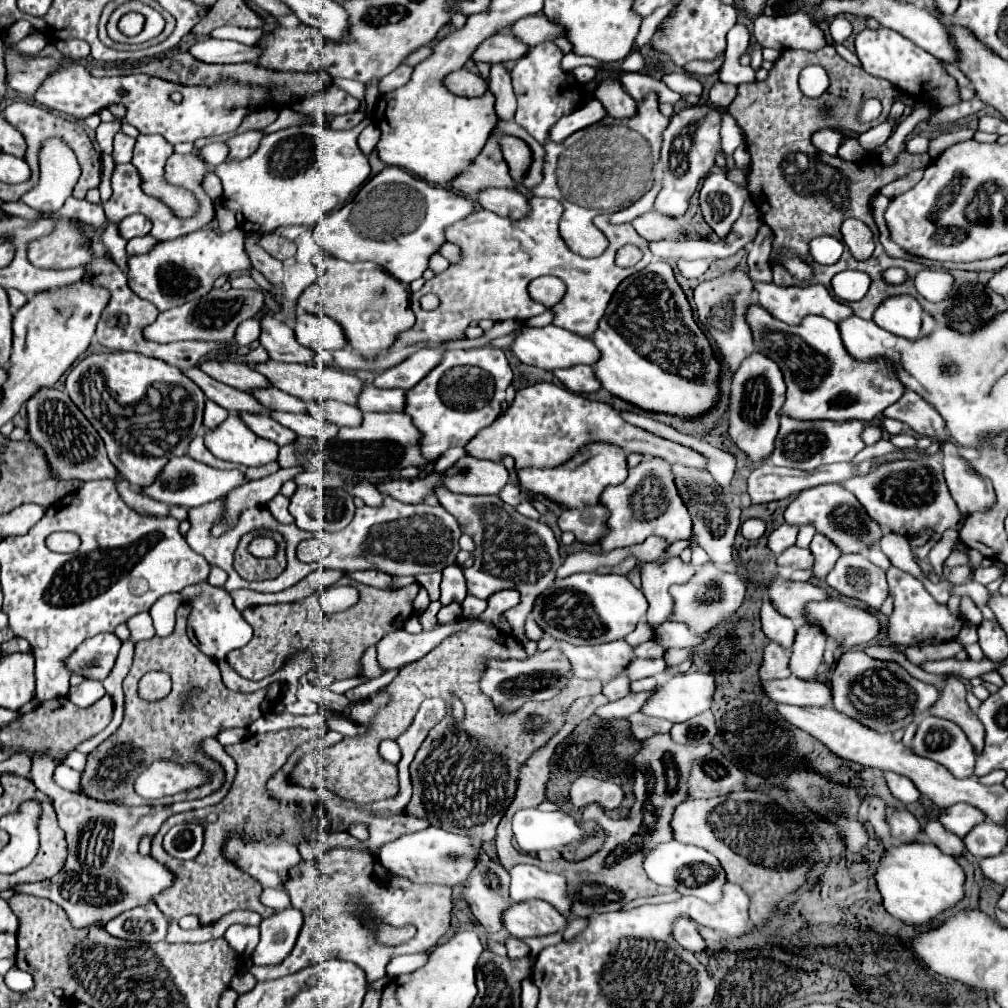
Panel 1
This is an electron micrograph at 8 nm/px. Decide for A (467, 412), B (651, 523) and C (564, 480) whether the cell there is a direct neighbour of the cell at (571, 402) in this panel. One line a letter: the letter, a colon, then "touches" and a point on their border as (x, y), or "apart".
A: touches (479, 431)
B: touches (659, 457)
C: touches (574, 455)

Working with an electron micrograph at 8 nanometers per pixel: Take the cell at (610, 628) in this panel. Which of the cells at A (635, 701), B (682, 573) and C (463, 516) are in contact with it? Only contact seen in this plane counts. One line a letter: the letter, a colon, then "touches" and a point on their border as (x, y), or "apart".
A: apart
B: touches (647, 602)
C: touches (540, 595)

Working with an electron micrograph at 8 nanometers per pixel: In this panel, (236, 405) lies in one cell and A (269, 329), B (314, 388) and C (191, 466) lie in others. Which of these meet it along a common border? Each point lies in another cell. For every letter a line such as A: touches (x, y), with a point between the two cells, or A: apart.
A: apart
B: apart
C: apart

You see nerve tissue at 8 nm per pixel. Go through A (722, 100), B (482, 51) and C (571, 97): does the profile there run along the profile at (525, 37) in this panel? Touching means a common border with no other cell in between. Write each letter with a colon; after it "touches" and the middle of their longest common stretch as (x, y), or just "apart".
A: apart
B: touches (518, 39)
C: touches (539, 43)

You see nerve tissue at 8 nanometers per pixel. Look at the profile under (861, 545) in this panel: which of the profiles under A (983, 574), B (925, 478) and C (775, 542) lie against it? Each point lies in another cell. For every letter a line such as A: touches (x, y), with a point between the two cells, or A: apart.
A: apart
B: touches (863, 507)
C: touches (791, 524)

